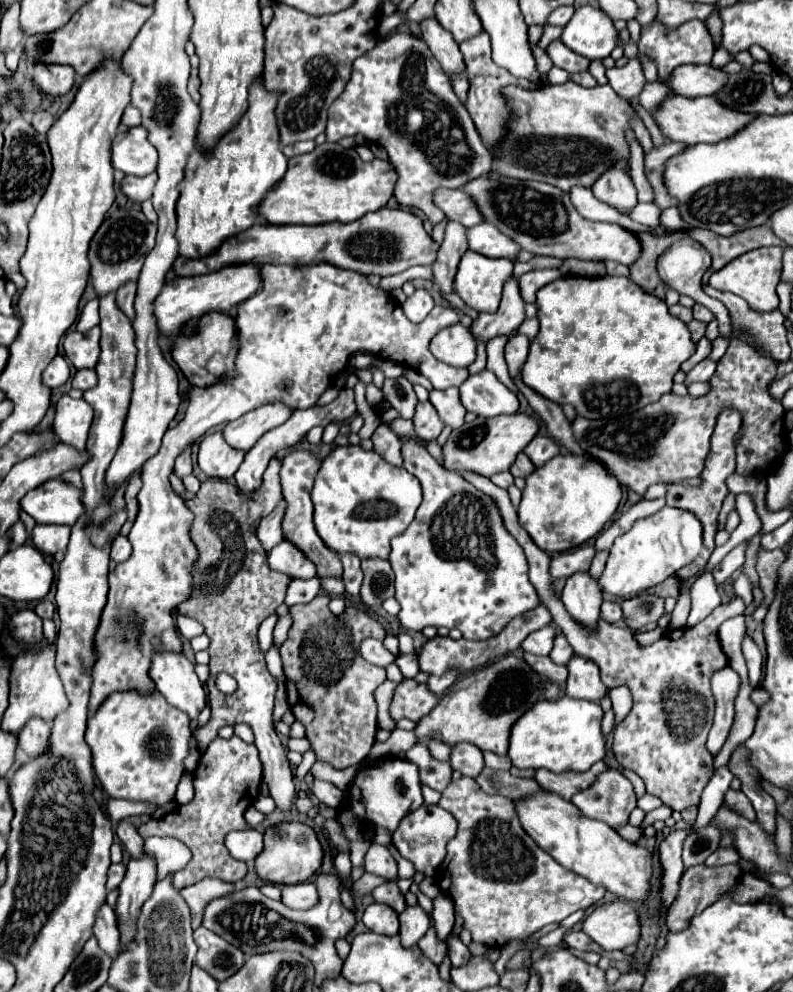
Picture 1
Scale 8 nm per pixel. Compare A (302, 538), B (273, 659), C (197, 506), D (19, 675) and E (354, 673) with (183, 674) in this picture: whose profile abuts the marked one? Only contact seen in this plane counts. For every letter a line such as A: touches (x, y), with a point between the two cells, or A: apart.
A: apart
B: apart
C: touches (206, 693)
D: apart
E: apart

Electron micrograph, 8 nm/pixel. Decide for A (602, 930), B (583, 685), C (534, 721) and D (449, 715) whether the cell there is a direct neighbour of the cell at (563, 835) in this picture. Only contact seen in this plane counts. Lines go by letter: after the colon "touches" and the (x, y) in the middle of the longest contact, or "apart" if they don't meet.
A: touches (626, 901)
B: apart
C: apart
D: apart

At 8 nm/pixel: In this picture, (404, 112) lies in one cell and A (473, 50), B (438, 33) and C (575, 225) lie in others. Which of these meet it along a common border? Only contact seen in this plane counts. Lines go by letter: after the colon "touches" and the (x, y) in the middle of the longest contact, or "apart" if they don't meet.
A: touches (477, 130)
B: touches (435, 58)
C: touches (472, 179)

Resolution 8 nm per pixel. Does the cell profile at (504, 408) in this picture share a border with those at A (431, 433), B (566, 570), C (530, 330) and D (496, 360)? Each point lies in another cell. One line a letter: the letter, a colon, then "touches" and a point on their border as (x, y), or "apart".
A: apart
B: apart
C: apart
D: touches (499, 380)

